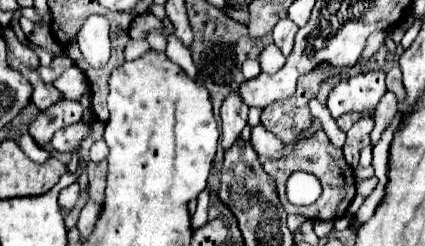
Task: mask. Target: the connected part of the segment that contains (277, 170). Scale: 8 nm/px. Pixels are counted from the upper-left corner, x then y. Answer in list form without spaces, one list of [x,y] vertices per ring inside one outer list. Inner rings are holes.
[[[318,132],[314,136],[308,136],[308,138],[300,138],[290,152],[286,152],[284,156],[280,158],[272,158],[272,160],[266,160],[264,162],[264,170],[276,180],[278,178],[278,196],[280,196],[280,202],[282,206],[286,208],[288,214],[304,214],[306,218],[310,220],[336,220],[336,218],[342,218],[356,194],[356,186],[354,186],[354,174],[352,174],[352,168],[346,164],[344,160],[344,154],[342,150],[334,148],[328,140],[328,136],[324,132]],[[296,170],[304,170],[304,172],[312,172],[314,176],[320,178],[322,182],[322,196],[310,204],[310,206],[292,206],[288,200],[286,200],[286,194],[282,190],[282,184],[286,182],[286,178],[290,176],[290,172],[296,172]]]

